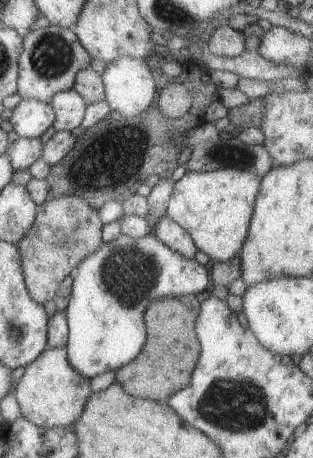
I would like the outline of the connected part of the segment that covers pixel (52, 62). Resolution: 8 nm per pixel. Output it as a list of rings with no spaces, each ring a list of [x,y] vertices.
[[[56,25],[32,28],[22,40],[22,53],[18,57],[18,80],[16,93],[21,99],[33,98],[49,103],[57,92],[72,90],[74,78],[81,69],[90,69],[91,58],[79,44],[70,29]]]

